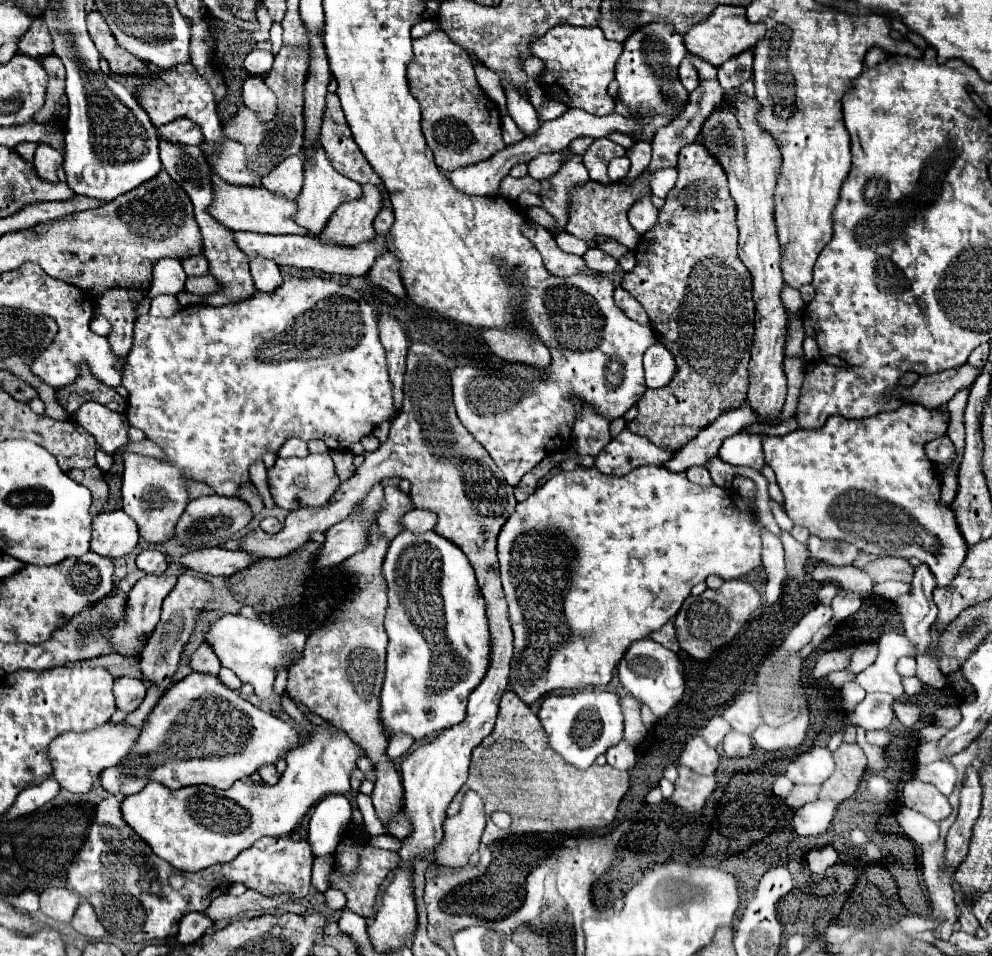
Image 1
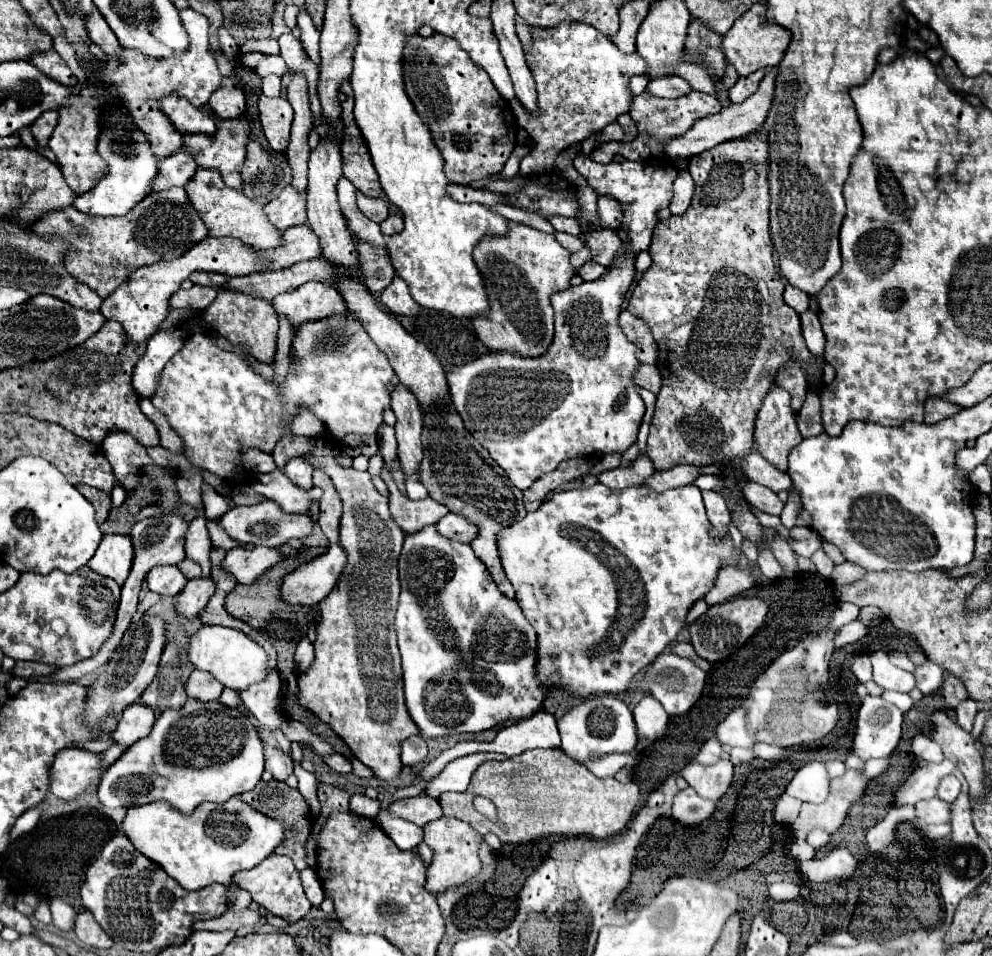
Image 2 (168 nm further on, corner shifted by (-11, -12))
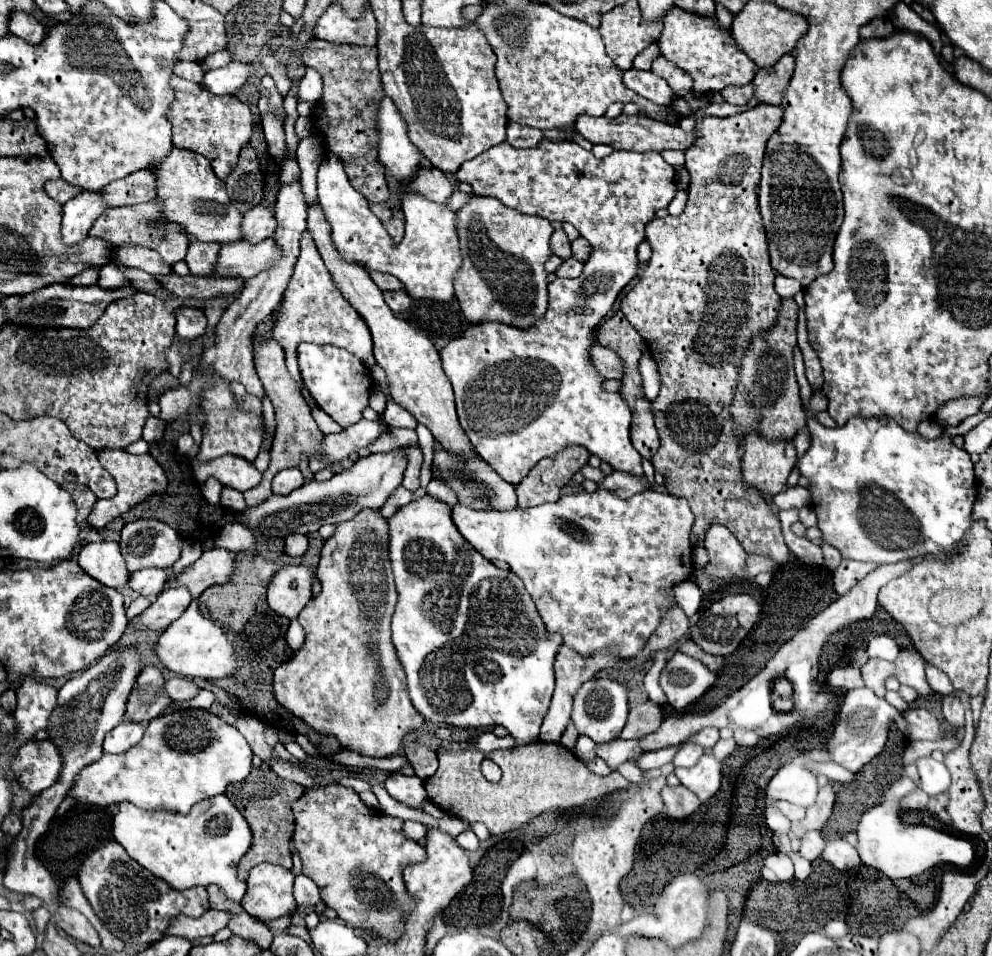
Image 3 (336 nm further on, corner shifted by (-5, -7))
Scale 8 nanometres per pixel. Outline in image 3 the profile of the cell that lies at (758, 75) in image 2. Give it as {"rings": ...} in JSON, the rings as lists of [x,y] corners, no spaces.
{"rings":[[[746,85],[746,87],[726,87],[726,91],[720,91],[722,99],[730,105],[748,105],[752,95],[754,95],[754,87]]]}

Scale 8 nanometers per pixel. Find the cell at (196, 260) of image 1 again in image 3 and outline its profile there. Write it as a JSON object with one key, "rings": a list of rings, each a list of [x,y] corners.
{"rings":[[[190,239],[188,253],[184,259],[190,267],[190,273],[198,277],[212,275],[218,251],[220,251],[220,243],[202,243],[198,239]]]}

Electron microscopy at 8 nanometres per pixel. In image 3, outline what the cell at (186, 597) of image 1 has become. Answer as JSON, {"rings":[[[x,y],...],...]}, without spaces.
{"rings":[[[146,667],[132,687],[132,693],[126,703],[126,721],[132,723],[148,723],[154,717],[160,717],[168,705],[172,703],[162,693],[164,677],[156,667]]]}

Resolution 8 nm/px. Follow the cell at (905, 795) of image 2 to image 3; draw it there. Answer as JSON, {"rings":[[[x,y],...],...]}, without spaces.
{"rings":[[[908,777],[896,779],[896,783],[890,787],[890,791],[886,791],[882,805],[876,805],[870,811],[866,811],[856,829],[856,835],[858,835],[856,851],[862,859],[862,863],[882,871],[890,879],[914,877],[938,863],[952,863],[958,867],[966,867],[966,865],[970,865],[970,861],[974,857],[972,845],[962,837],[954,837],[954,835],[948,835],[948,833],[936,831],[936,829],[934,829],[932,837],[924,837],[924,831],[922,831],[924,827],[902,827],[902,821],[896,819],[898,811],[900,811],[898,801],[904,795],[908,795],[910,791],[914,791],[916,787],[918,785],[914,781],[910,781]]]}

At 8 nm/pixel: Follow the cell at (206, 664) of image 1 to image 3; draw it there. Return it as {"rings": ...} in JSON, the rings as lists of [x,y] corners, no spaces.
{"rings":[[[174,677],[174,679],[168,679],[164,683],[164,691],[172,701],[184,701],[184,699],[194,697],[198,687],[186,677]]]}

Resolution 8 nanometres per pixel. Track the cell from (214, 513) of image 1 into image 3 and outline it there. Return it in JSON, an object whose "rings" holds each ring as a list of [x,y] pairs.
{"rings":[[[394,449],[388,453],[372,453],[368,457],[360,457],[354,461],[350,469],[334,475],[328,481],[308,481],[302,487],[294,489],[290,495],[280,497],[272,495],[258,507],[248,507],[242,515],[248,519],[250,527],[262,529],[264,535],[290,535],[290,533],[304,533],[314,535],[326,523],[342,523],[358,515],[362,509],[380,509],[388,497],[402,485],[406,469],[406,451]]]}

